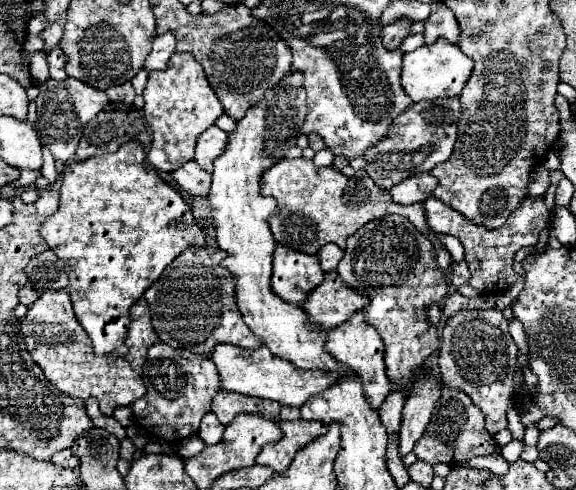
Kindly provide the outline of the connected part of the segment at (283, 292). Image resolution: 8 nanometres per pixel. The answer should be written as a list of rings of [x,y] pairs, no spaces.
[[[277,244],[273,254],[273,292],[293,304],[303,304],[307,294],[323,280],[323,270],[315,254],[303,254]]]

